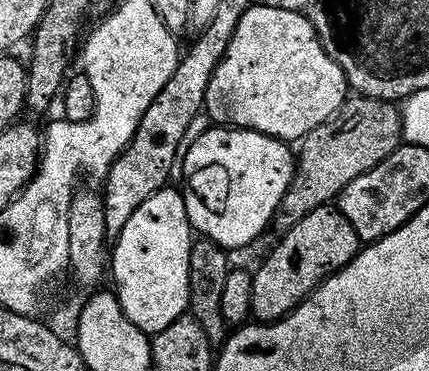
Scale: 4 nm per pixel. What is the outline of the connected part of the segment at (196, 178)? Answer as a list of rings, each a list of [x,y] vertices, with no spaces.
[[[211,128],[198,134],[193,141],[191,138],[183,150],[185,153],[182,192],[186,215],[193,230],[201,238],[208,238],[225,251],[233,251],[232,249],[240,249],[243,245],[250,244],[263,229],[267,230],[271,226],[272,216],[280,206],[282,195],[286,195],[292,175],[296,172],[296,163],[293,150],[288,150],[291,148],[277,137],[268,137],[253,129]]]

